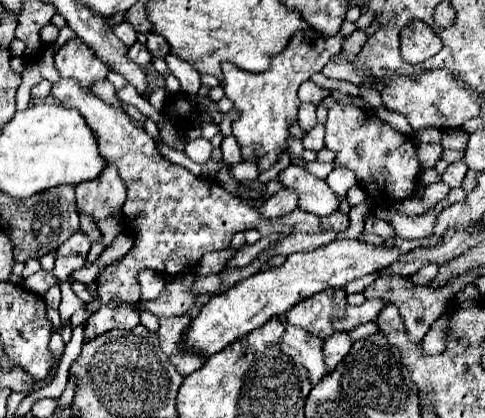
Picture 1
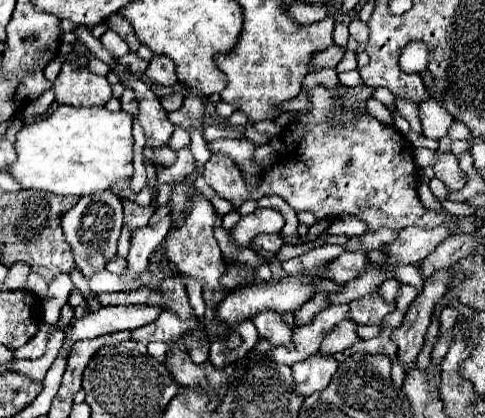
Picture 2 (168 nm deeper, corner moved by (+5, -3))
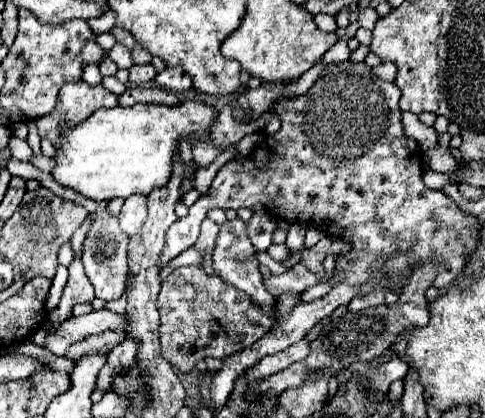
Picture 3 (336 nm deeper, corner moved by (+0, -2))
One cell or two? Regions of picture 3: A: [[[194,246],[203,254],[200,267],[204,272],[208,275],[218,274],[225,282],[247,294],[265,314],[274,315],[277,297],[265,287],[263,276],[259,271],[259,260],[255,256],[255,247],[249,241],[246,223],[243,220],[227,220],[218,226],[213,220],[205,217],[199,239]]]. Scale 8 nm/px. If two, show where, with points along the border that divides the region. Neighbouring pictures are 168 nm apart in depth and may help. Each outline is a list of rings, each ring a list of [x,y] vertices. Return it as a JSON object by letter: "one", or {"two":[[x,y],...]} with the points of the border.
{"A":{"two":[[220,226],[211,253],[211,265],[217,273]]}}

